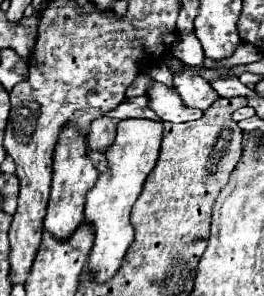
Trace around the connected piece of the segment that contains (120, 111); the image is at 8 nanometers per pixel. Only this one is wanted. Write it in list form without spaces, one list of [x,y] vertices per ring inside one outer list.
[[[133,96],[127,98],[129,102],[121,102],[117,108],[113,108],[111,112],[107,112],[109,116],[123,120],[123,118],[153,118],[157,114],[153,114],[151,106],[149,106],[149,98],[147,96]]]

